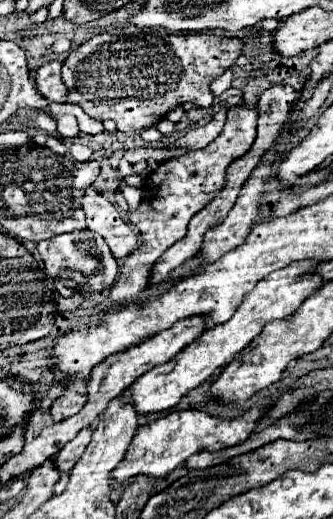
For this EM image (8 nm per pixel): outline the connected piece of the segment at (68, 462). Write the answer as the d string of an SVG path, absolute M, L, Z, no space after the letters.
M85 428L81 430L69 444L65 444L55 456L53 456L53 464L59 472L69 472L77 462L79 458L83 456L87 444L91 442L91 428Z

